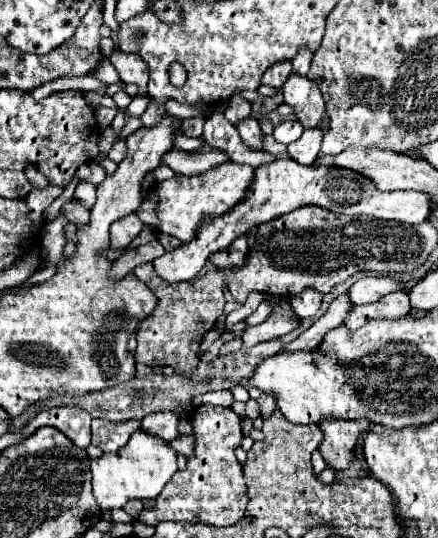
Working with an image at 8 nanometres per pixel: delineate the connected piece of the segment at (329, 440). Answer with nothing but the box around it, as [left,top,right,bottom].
[319,418,371,472]

